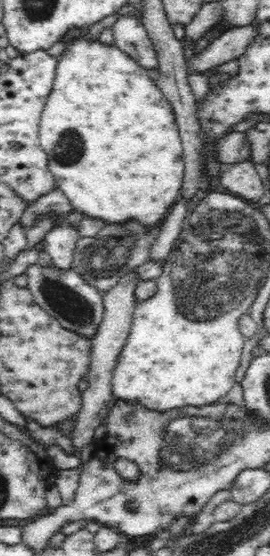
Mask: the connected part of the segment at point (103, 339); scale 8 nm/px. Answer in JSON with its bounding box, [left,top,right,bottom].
[70,270,137,452]

